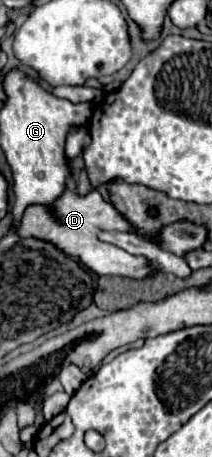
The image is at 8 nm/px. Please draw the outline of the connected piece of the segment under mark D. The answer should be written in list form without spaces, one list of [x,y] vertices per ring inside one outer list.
[[[66,190],[56,202],[54,202],[54,210],[46,210],[46,206],[30,206],[24,212],[22,222],[16,226],[16,232],[22,238],[34,236],[46,242],[54,242],[60,250],[64,250],[68,256],[80,260],[80,264],[84,264],[88,270],[96,272],[96,274],[104,274],[104,276],[126,276],[126,278],[134,278],[134,280],[142,280],[146,276],[154,276],[158,272],[158,266],[148,260],[146,256],[134,256],[124,252],[122,248],[102,242],[98,238],[98,232],[132,232],[138,234],[138,230],[124,220],[124,216],[120,216],[120,212],[116,212],[114,204],[106,202],[98,190],[94,190],[94,196],[78,196],[74,190]]]

